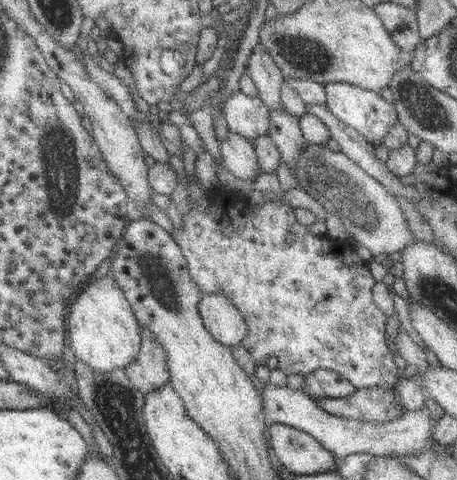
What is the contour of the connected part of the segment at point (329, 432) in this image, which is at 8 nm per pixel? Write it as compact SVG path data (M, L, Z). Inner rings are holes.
M270 380L263 384L262 390L263 411L266 420L269 423L280 423L286 426L293 426L294 428L303 430L311 434L318 442L323 444L323 448L328 450L337 459L344 459L353 453L364 453L373 455L375 458L382 458L386 456L418 456L428 444L428 438L431 437L432 416L430 409L424 405L420 410L405 410L400 417L380 424L379 422L362 422L352 418L340 418L339 416L327 413L313 398L308 394L302 392L300 389L292 389L289 385L279 386Z

